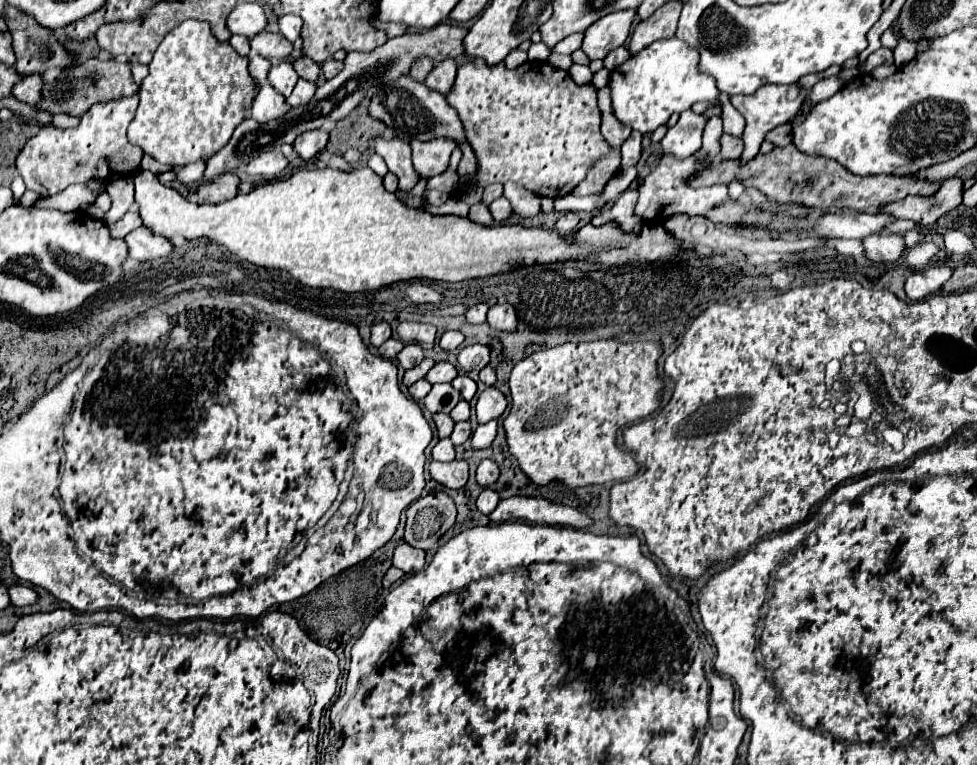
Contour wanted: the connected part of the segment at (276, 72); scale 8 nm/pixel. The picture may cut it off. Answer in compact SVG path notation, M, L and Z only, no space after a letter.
M281 62L281 64L277 64L277 66L273 66L271 70L269 70L269 82L271 82L271 86L279 92L279 94L283 94L285 98L291 94L291 90L293 90L293 86L295 86L295 82L299 80L299 76L295 74L295 70L293 70L293 64L291 62Z

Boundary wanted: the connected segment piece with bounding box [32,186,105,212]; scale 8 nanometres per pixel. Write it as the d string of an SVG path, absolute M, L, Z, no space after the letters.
M69 186L57 196L51 198L41 198L32 205L34 208L45 208L51 210L61 210L61 212L71 212L71 210L81 210L85 204L95 204L97 196L103 194L103 190L89 190L87 186Z

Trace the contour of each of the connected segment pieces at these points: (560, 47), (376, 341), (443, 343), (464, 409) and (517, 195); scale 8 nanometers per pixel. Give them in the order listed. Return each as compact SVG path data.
M571 34L571 36L563 38L553 50L559 54L573 54L575 50L581 48L581 42L583 42L583 34Z
M377 322L371 326L371 344L375 348L379 348L381 342L385 342L387 338L391 338L391 328L387 322Z
M449 330L449 332L443 332L441 340L439 340L439 346L443 350L457 350L463 342L463 334L457 332L457 330Z
M459 400L459 404L451 410L451 414L449 414L455 422L463 422L463 420L469 420L469 402L467 400Z
M505 182L505 188L503 188L503 196L511 202L513 210L521 216L533 216L537 212L541 212L541 206L539 206L539 196L525 190L523 186L515 184L515 182Z

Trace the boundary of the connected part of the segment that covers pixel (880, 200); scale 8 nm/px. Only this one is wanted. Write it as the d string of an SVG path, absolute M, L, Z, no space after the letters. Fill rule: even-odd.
M789 144L783 148L773 148L769 154L757 154L751 162L745 166L739 166L739 162L727 162L717 160L709 170L703 170L699 176L691 180L695 188L701 186L713 186L713 184L729 184L731 180L739 178L745 188L757 188L763 192L769 200L775 202L789 202L799 204L805 208L819 208L819 210L859 210L859 212L879 212L883 206L903 200L905 196L933 196L941 182L931 182L925 178L917 178L915 174L909 176L867 176L859 178L855 174L847 174L843 166L837 162L831 162L829 158L807 158L807 154L799 154L799 150Z

